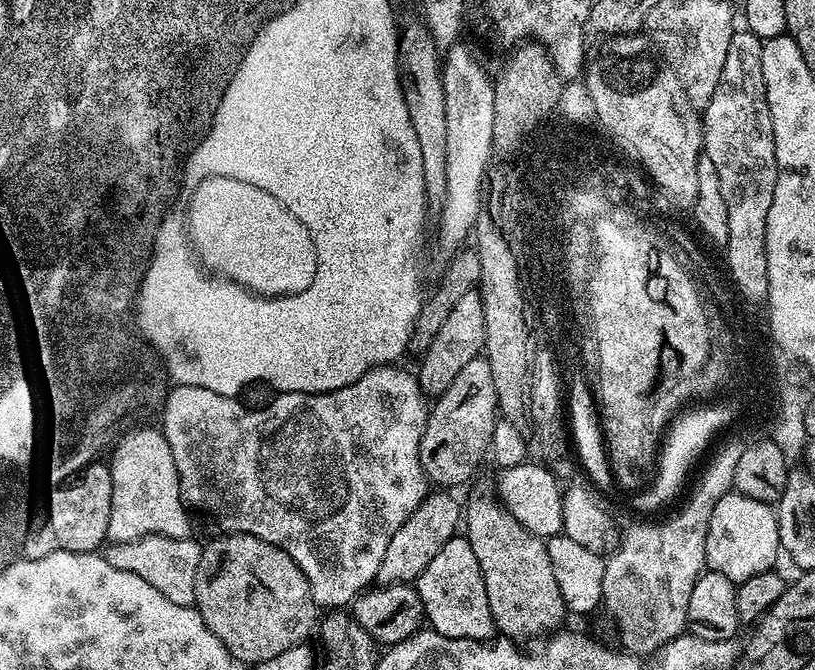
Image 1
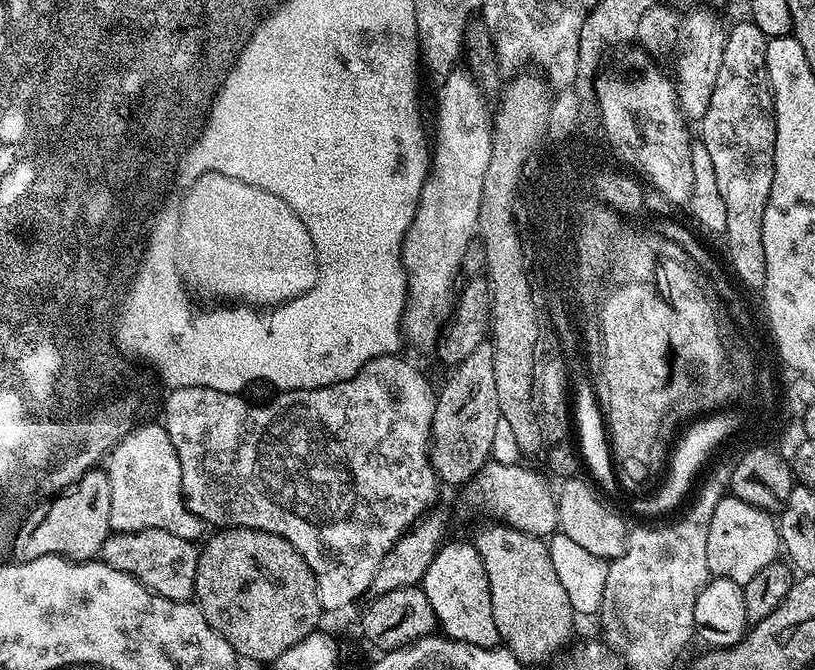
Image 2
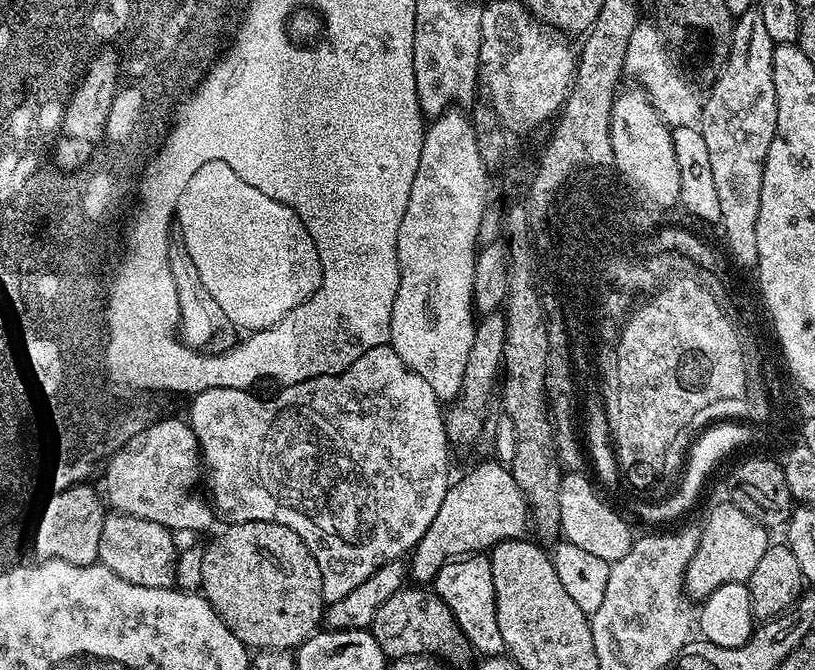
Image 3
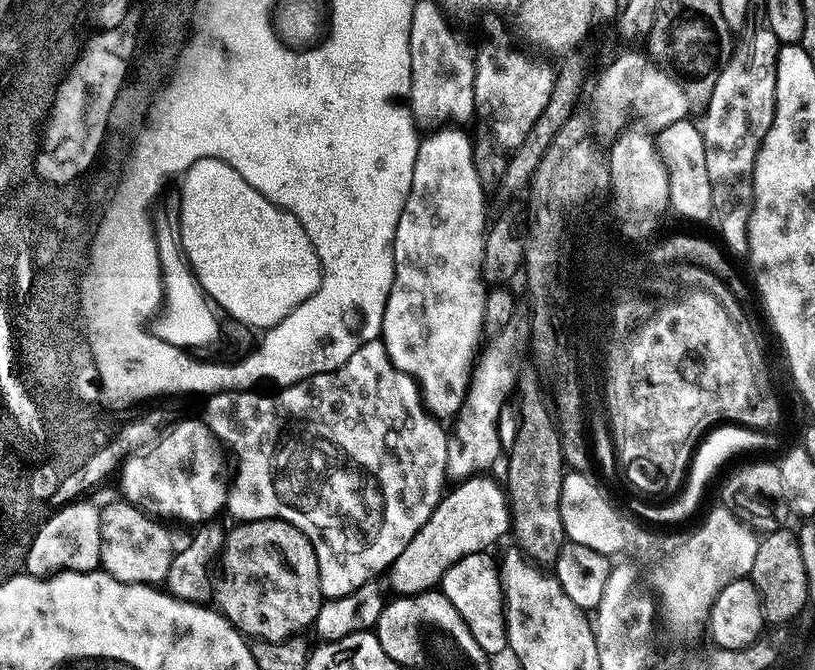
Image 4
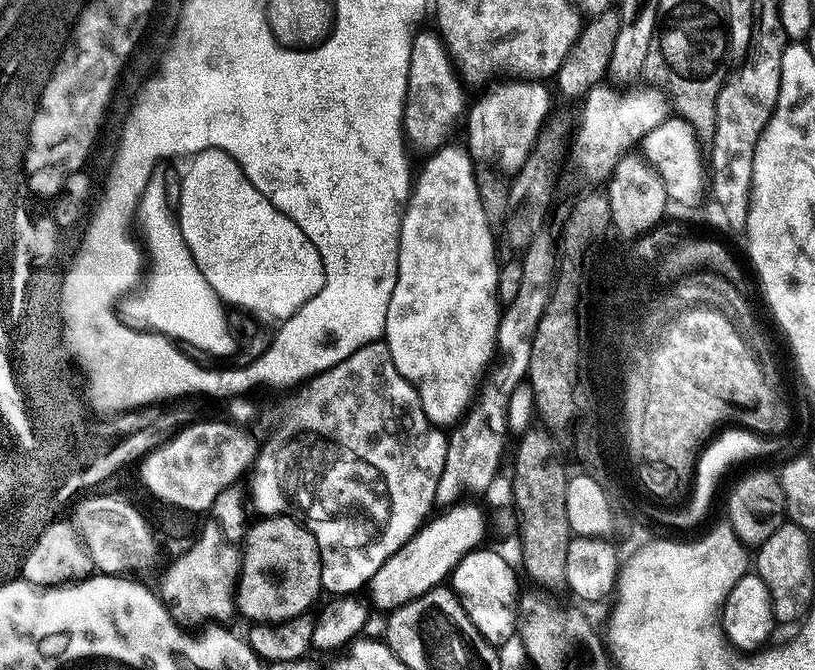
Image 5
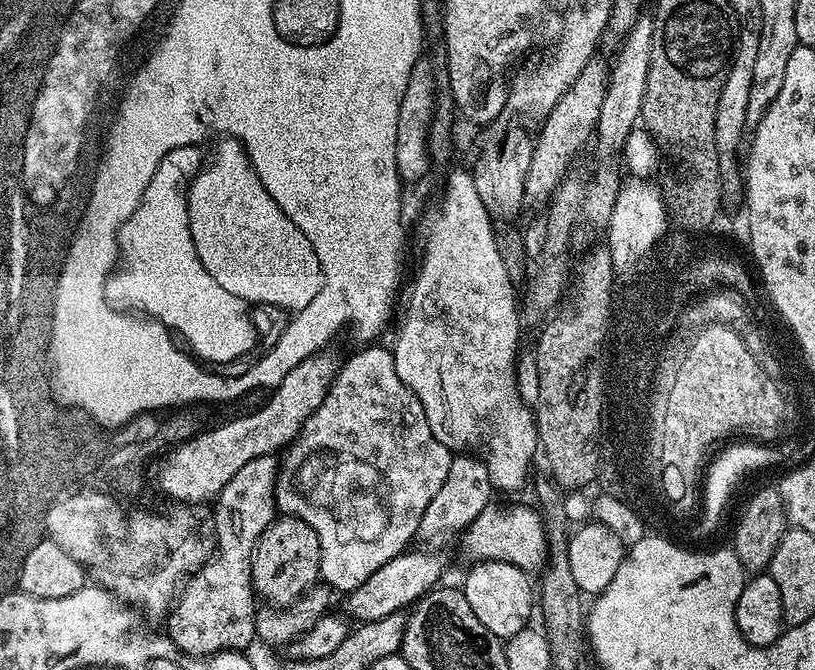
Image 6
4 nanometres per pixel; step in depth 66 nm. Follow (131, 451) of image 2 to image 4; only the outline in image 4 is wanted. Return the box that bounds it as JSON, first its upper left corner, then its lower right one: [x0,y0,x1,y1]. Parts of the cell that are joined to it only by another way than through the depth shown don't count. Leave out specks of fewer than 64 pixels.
[120,419,230,526]

